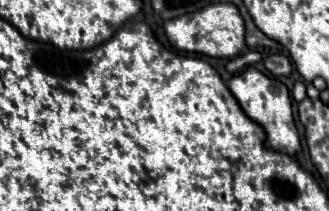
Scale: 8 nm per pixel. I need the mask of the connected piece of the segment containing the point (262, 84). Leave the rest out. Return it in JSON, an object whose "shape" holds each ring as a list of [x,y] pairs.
{"shape":[[[248,67],[248,69],[240,71],[240,73],[236,73],[230,79],[228,87],[234,93],[234,97],[238,99],[240,107],[246,111],[246,115],[264,127],[264,131],[266,131],[266,145],[270,149],[284,151],[288,155],[300,153],[300,139],[298,139],[294,117],[292,117],[290,93],[288,93],[288,89],[286,89],[286,85],[282,81],[264,75],[258,69],[254,69],[254,67]]]}

